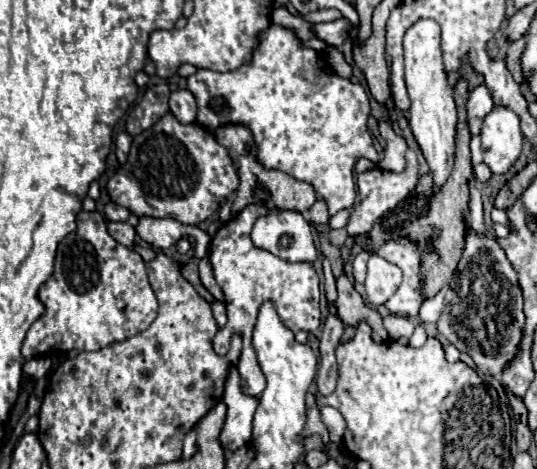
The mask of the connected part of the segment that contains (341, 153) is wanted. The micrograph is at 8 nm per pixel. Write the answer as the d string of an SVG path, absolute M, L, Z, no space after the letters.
M270 25L270 29L262 33L260 45L256 47L248 65L228 73L198 69L188 77L188 89L196 97L198 121L204 125L204 129L214 133L220 125L246 125L256 139L254 143L258 149L258 161L266 169L276 169L298 181L308 181L316 191L316 199L328 205L330 215L354 205L354 163L360 157L368 157L370 161L378 163L372 135L366 129L370 115L370 101L366 91L360 83L354 85L350 79L338 77L324 61L324 57L320 57L320 53L302 45L294 29Z

